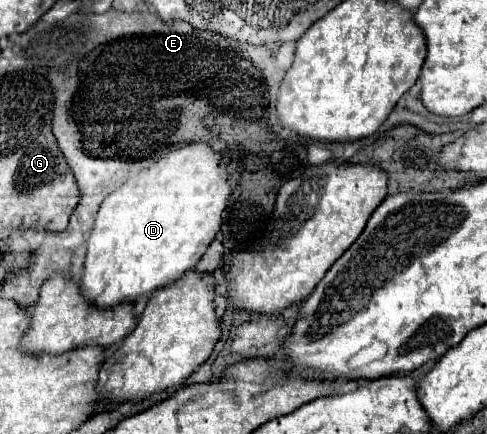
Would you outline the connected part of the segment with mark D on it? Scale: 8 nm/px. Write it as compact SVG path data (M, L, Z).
M192 142L192 144L186 144L182 148L176 148L168 154L164 154L158 162L154 162L150 168L142 170L140 174L132 176L130 180L126 180L118 190L114 190L110 196L106 196L106 200L102 202L100 206L100 212L98 212L98 218L96 218L96 224L94 224L94 232L90 234L88 238L88 254L86 254L86 262L84 262L84 272L82 272L82 278L80 278L80 286L82 286L82 292L86 298L90 298L92 304L96 304L98 308L110 308L110 306L116 306L124 300L136 300L138 296L142 294L152 294L158 286L162 284L168 284L172 280L178 280L178 276L182 276L186 270L194 268L198 264L198 260L202 258L202 254L206 252L206 248L210 246L210 242L216 238L216 234L220 232L220 226L222 226L222 212L228 204L228 198L232 194L232 188L228 184L228 172L226 168L222 166L222 154L212 150L210 144L206 142Z

